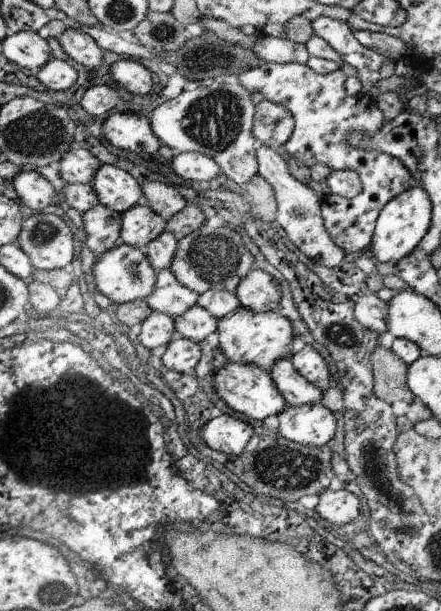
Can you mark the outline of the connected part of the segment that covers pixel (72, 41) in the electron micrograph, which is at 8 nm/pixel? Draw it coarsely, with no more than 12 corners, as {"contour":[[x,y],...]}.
{"contour":[[81,28],[57,40],[72,60],[95,69],[101,48]]}

